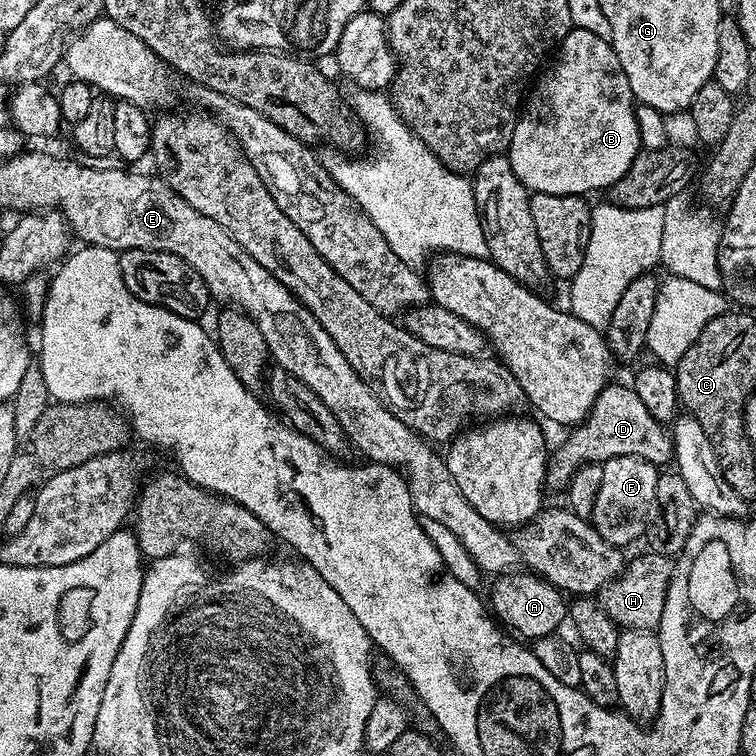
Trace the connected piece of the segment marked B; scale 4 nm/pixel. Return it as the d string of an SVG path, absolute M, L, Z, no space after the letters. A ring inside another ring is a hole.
M571 28L555 49L555 56L556 61L543 69L544 77L542 72L535 81L536 89L534 84L519 113L506 153L508 161L529 193L584 196L599 188L607 190L630 170L634 158L642 150L636 121L638 104L630 90L630 82L626 82L626 70L622 70L622 62L618 62L618 54L609 41L581 28Z

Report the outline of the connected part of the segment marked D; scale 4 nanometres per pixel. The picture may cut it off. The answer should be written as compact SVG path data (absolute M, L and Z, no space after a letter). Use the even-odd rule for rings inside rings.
M608 383L602 394L598 394L585 420L569 432L572 433L561 442L560 449L551 453L546 477L549 489L567 489L572 475L584 464L604 464L623 455L639 456L646 463L657 466L664 466L667 460L669 463L673 459L671 431L658 418L654 418L650 410L646 410L642 398L638 398L627 383Z

